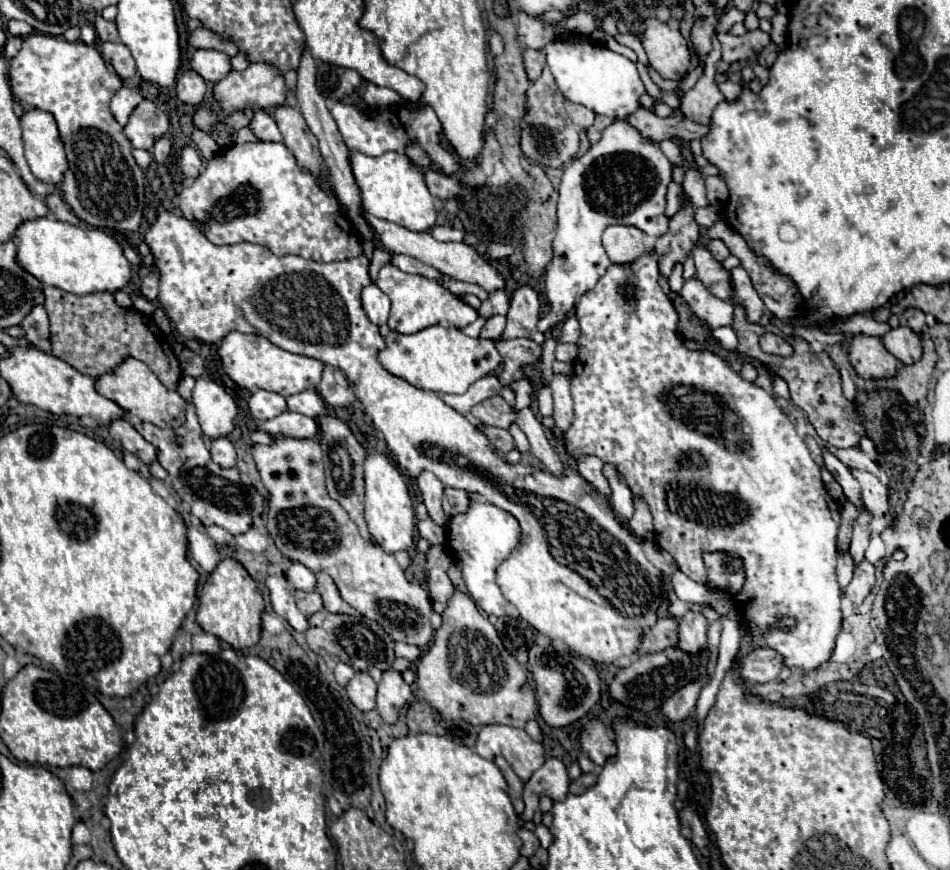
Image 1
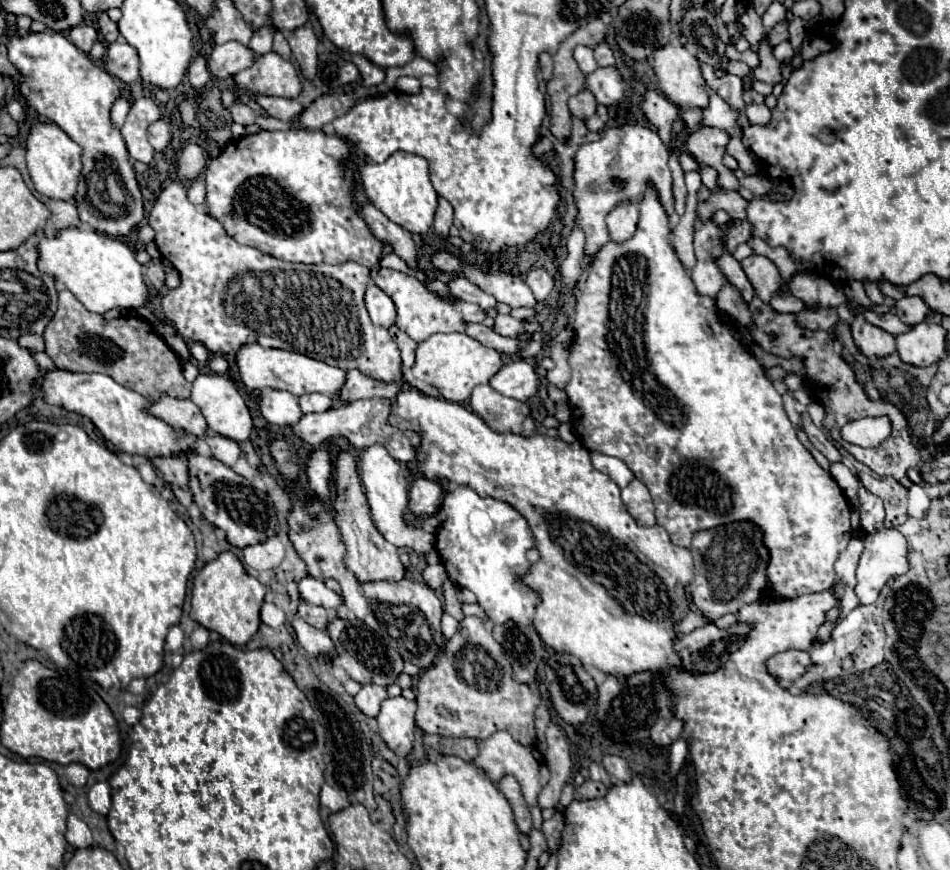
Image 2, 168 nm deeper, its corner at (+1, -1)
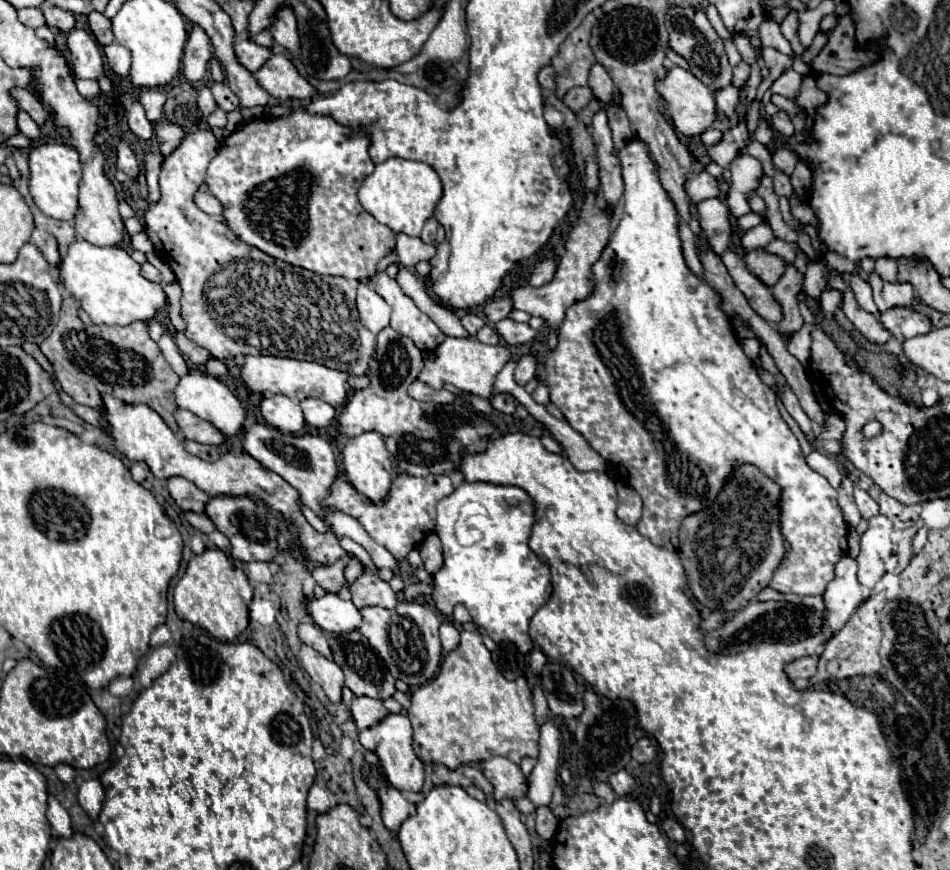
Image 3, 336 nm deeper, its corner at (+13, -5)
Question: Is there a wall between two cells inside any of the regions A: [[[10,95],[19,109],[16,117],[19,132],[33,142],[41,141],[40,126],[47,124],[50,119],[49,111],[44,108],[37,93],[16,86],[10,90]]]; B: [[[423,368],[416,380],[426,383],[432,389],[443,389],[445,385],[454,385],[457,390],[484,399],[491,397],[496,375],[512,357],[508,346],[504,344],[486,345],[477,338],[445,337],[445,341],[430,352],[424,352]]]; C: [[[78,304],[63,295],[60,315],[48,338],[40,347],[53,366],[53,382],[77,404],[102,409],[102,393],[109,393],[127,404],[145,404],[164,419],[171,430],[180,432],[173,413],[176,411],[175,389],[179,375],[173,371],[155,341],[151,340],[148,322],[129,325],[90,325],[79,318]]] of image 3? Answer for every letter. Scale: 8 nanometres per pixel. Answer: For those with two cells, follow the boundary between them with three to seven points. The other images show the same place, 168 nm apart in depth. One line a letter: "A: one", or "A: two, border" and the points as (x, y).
A: two, border (19, 110), (23, 110), (39, 126)
B: one
C: one

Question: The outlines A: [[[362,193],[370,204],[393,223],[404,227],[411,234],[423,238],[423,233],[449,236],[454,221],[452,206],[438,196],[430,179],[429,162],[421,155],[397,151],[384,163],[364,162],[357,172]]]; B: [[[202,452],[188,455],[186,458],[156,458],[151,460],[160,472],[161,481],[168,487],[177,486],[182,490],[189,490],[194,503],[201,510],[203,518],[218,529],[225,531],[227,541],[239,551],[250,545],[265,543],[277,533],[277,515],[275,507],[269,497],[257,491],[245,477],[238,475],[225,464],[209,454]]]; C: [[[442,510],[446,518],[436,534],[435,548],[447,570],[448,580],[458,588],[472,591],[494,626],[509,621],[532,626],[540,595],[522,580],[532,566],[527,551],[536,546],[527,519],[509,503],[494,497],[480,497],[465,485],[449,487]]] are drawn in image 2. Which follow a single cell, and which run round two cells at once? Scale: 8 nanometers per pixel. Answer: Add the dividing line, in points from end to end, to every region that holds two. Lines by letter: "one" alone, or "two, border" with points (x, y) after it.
A: two, border (439, 197), (433, 215), (432, 230)
B: two, border (186, 458), (188, 474), (189, 489)
C: one

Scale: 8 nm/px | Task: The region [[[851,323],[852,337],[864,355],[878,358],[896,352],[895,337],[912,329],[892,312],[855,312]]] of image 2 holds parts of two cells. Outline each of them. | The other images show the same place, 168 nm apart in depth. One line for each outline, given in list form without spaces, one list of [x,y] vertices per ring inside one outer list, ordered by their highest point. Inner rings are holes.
[[[865,310],[862,313],[869,323],[876,325],[876,327],[881,327],[891,335],[897,336],[912,329],[912,325],[906,325],[901,319],[898,319],[897,314],[892,312],[876,313],[875,311]]]
[[[855,312],[854,318],[850,325],[852,337],[864,355],[880,358],[896,352],[896,335],[869,323],[862,312]]]

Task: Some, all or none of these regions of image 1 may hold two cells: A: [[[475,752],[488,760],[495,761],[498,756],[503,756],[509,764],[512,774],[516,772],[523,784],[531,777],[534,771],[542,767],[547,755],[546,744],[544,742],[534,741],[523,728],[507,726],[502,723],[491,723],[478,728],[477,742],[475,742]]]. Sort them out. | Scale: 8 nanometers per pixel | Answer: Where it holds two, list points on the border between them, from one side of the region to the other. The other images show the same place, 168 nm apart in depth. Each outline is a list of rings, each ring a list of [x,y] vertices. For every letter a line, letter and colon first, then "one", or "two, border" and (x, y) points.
A: one

